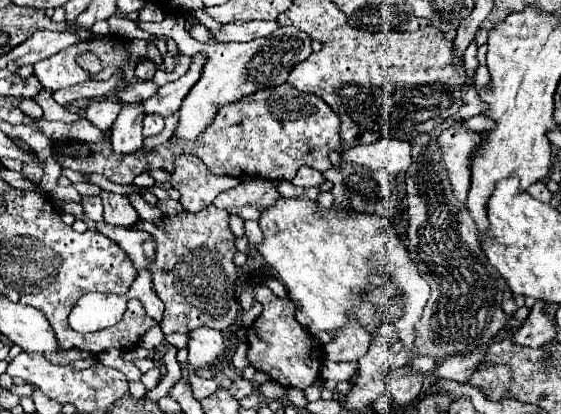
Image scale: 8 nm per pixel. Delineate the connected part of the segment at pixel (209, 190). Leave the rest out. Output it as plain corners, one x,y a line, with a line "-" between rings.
182,154
178,156
176,170
170,176
172,186
180,192
180,204
186,212
198,212
212,204
212,200
228,190
234,188
240,178
234,176
216,176
212,174
198,156

